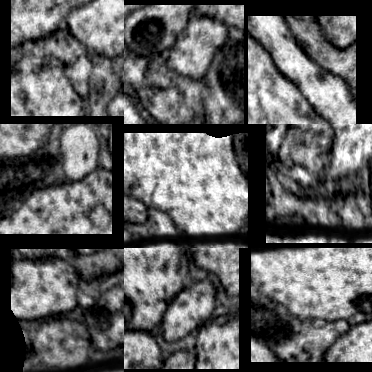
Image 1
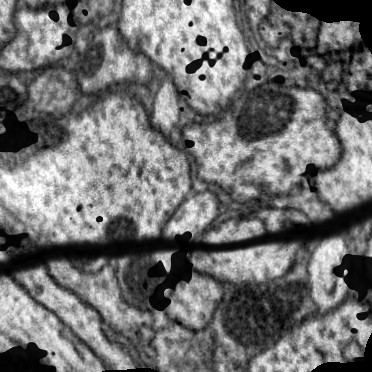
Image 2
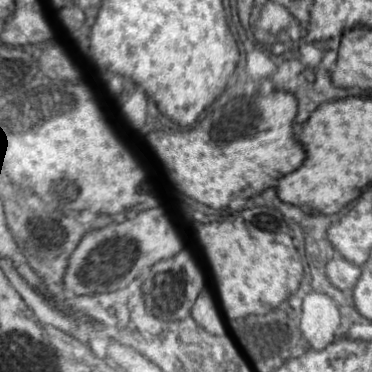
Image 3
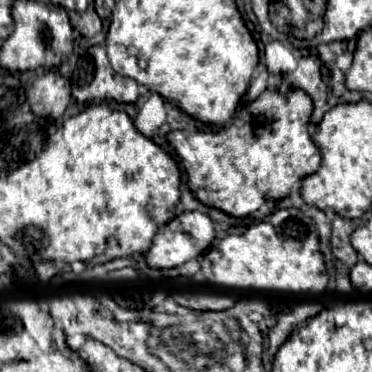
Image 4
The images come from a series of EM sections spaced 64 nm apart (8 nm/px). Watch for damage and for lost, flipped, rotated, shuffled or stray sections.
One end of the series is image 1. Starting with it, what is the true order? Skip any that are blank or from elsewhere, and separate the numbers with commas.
1, 2, 3, 4

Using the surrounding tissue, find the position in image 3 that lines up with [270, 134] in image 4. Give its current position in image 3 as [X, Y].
[237, 141]

